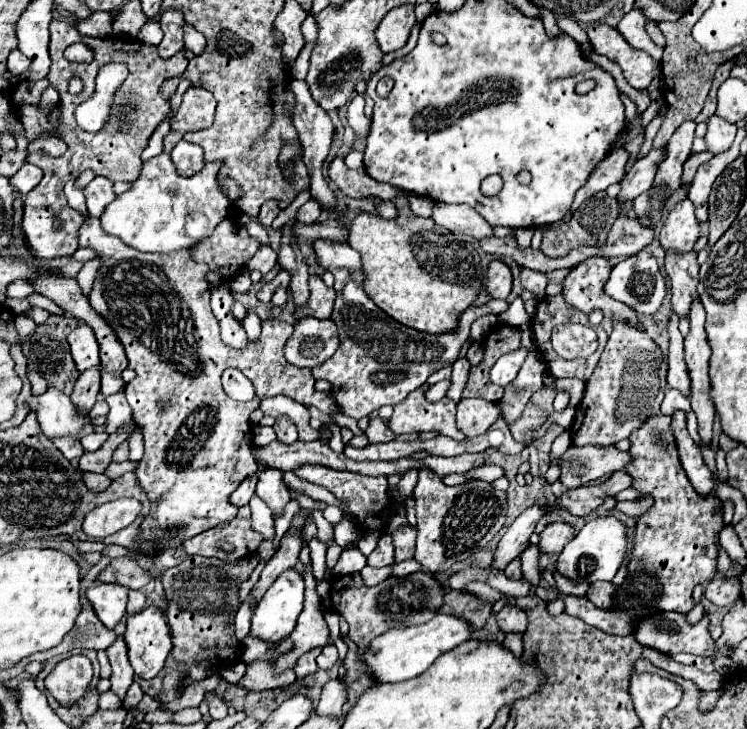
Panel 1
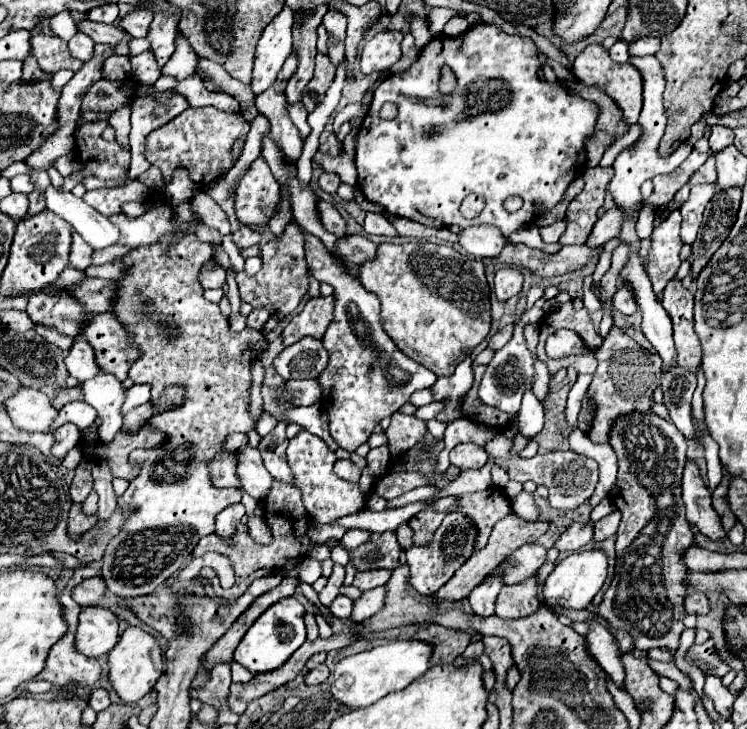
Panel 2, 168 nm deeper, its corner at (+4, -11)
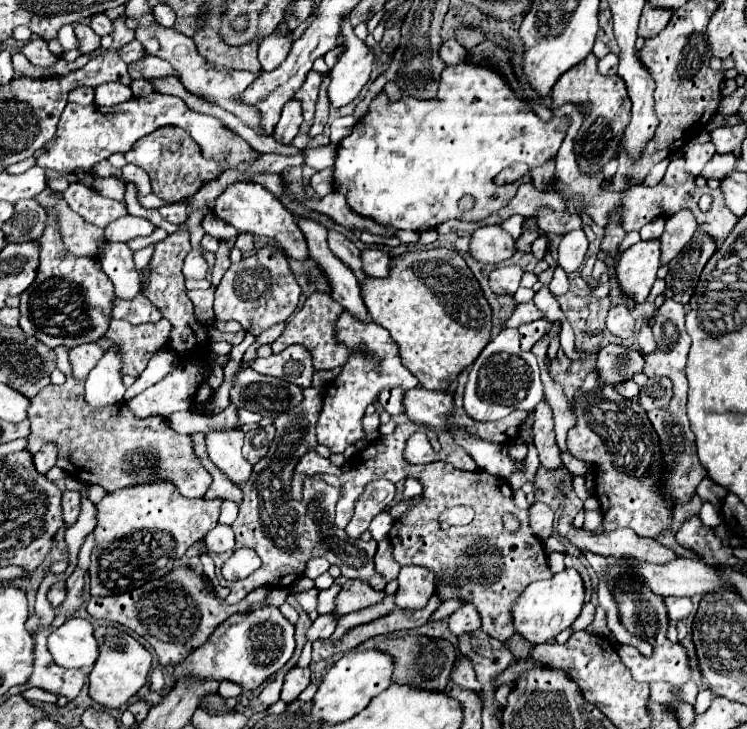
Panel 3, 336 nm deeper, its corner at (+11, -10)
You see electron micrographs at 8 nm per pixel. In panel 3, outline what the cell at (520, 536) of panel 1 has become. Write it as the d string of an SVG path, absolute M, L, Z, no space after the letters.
M464 603L458 611L450 615L448 623L454 635L462 635L466 631L480 629L480 615L476 615L476 607L472 607L472 603Z

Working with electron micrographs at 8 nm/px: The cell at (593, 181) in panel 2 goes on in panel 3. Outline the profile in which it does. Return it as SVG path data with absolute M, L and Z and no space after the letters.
M542 209L536 213L538 217L538 227L544 231L544 233L554 233L554 235L566 235L568 231L574 231L574 229L582 229L582 219L580 219L580 213L556 213L556 211L548 211L548 209Z

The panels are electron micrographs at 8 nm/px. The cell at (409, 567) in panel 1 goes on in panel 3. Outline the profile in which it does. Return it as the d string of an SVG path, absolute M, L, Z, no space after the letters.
M332 613L320 615L320 617L318 617L318 619L312 623L312 627L308 629L306 637L308 637L310 641L324 639L324 637L330 637L330 635L334 633L334 629L336 629L336 623L338 623L336 615L332 615Z

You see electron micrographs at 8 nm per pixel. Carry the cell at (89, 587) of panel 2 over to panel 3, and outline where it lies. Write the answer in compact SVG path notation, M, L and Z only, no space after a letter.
M58 581L58 583L54 583L54 585L50 587L48 601L50 601L52 607L56 609L56 607L66 599L66 595L68 595L68 591L66 591L66 583L64 583L64 581Z

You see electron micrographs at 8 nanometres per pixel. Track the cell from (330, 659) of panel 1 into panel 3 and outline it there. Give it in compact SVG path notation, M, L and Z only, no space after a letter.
M294 667L292 671L288 671L280 699L286 703L294 701L310 685L310 675L312 675L312 671L308 667Z

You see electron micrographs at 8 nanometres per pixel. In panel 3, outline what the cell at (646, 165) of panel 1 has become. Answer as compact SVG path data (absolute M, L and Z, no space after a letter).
M580 229L570 231L562 237L562 243L558 247L558 265L570 273L576 271L584 257L586 257L586 249L588 249L588 237L586 233L580 233Z

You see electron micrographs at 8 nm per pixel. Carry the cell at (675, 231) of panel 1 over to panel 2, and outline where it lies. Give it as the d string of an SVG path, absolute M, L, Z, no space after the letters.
M671 210L671 214L651 234L651 252L647 256L645 272L653 284L655 294L663 292L681 264L679 250L683 242L679 238L679 226L681 214L679 210Z

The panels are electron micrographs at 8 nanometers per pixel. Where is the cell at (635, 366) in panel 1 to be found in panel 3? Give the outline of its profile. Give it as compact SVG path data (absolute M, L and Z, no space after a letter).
M606 345L598 353L598 361L596 361L598 379L610 387L616 387L632 379L642 369L644 369L644 355L630 347Z

